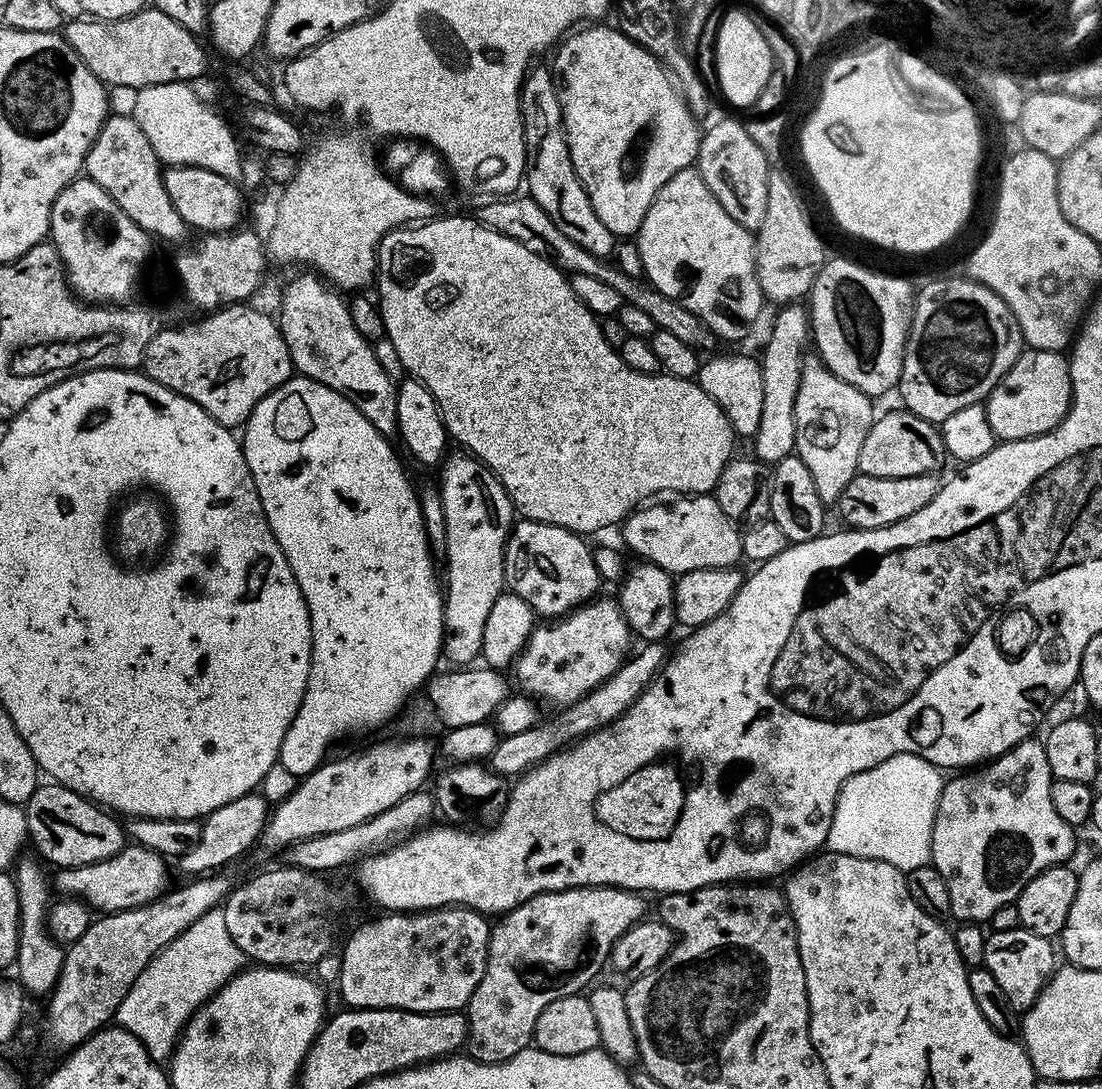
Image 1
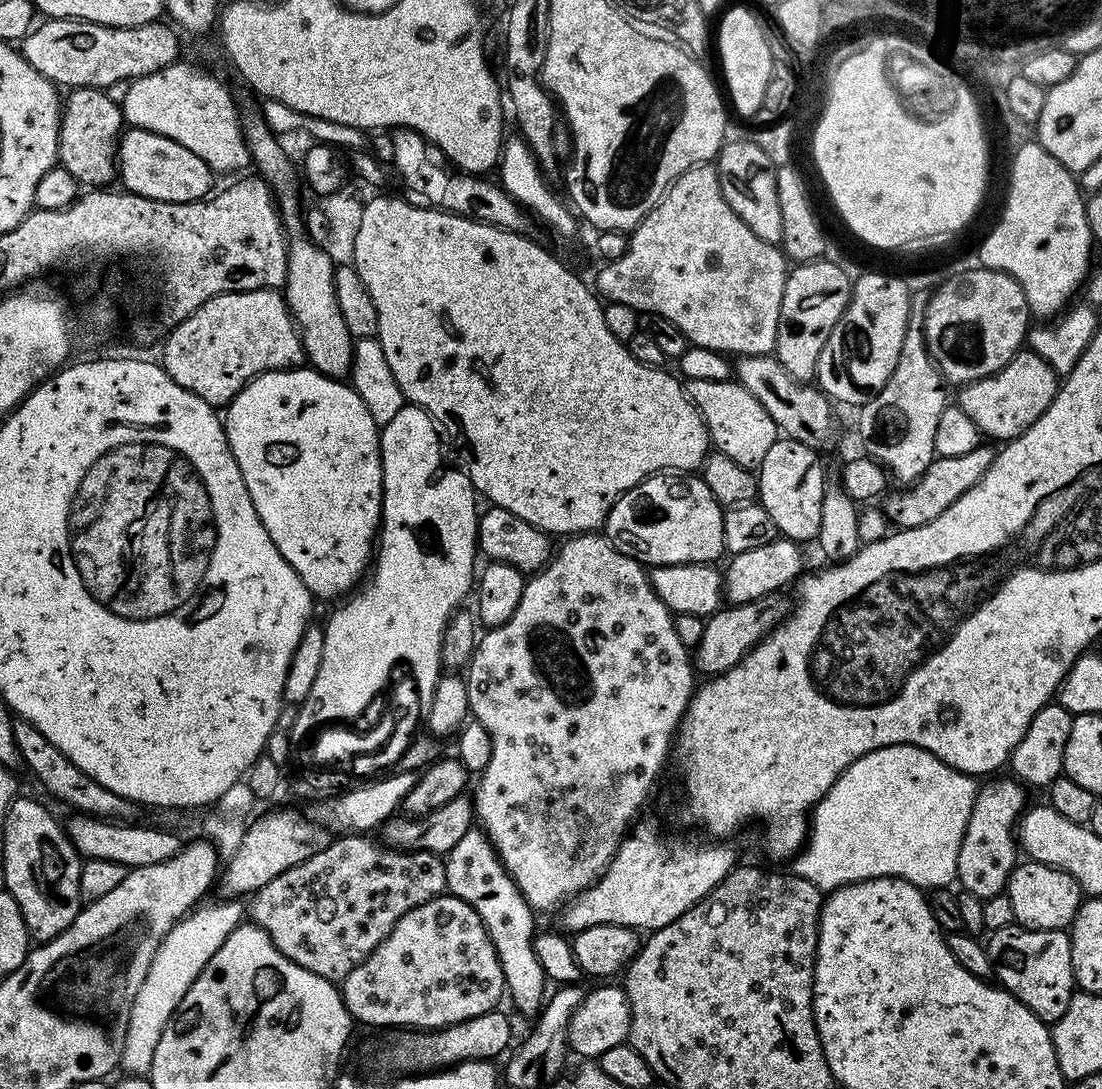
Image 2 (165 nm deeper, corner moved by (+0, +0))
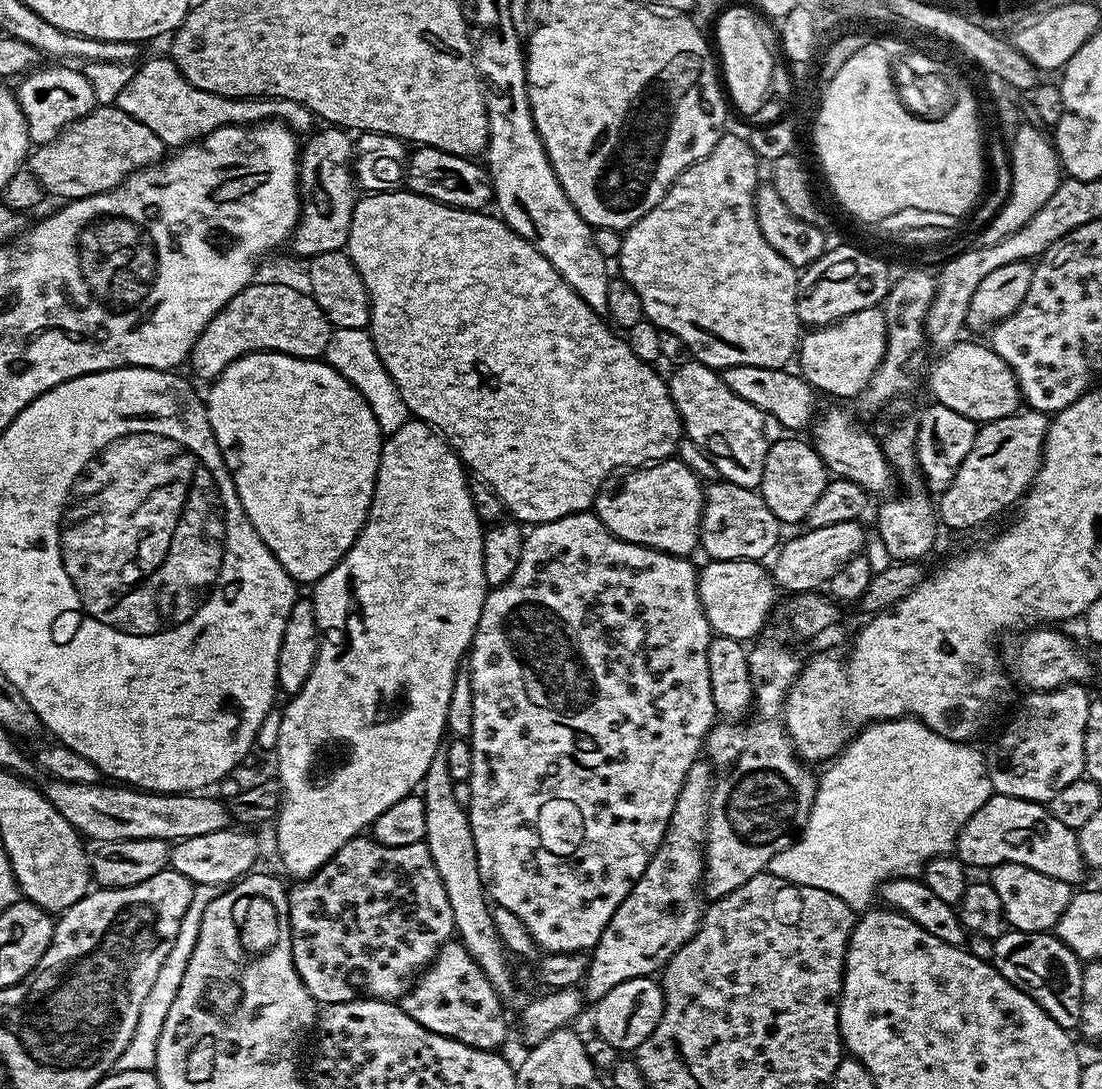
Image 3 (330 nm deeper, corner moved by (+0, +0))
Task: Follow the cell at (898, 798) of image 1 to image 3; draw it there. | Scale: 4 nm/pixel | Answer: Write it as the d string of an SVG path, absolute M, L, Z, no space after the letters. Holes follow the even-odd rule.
M915 718L869 723L823 769L803 832L790 847L770 858L767 871L795 884L835 892L853 912L863 913L887 880L919 877L929 860L949 855L964 823L994 795L985 753L972 747L976 746L946 739ZM788 864L793 864L796 872L791 872Z

